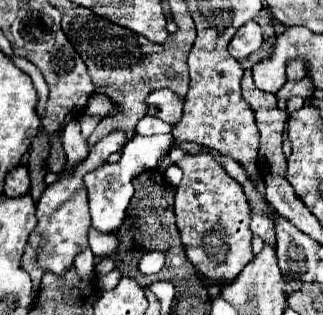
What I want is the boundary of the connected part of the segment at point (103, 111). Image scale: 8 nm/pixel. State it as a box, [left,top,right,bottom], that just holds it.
[85,92,113,118]

